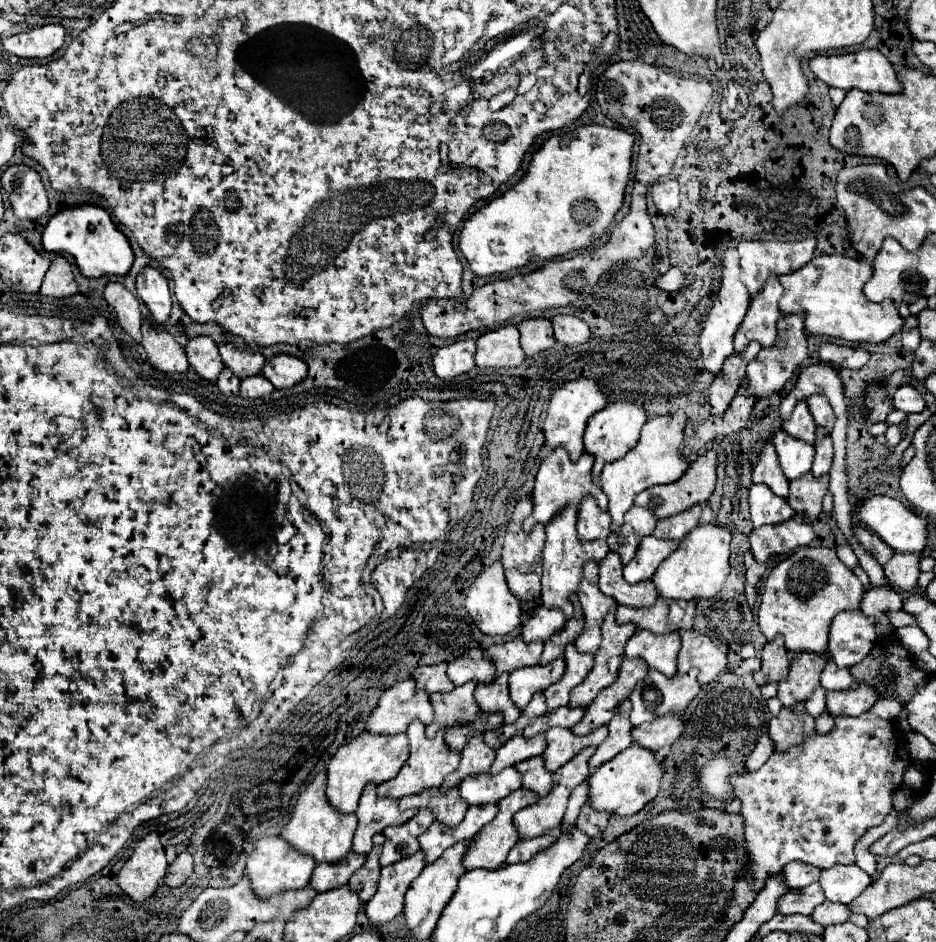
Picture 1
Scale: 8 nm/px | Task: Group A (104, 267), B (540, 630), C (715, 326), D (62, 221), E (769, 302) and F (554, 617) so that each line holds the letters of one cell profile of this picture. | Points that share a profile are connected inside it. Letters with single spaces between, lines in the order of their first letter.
A D
B F
C
E

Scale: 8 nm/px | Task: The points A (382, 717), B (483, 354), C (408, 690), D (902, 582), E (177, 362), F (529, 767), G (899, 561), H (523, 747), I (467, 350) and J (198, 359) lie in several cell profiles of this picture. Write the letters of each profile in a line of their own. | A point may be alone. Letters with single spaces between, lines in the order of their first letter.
A C
B
D G
E
F
H
I
J

